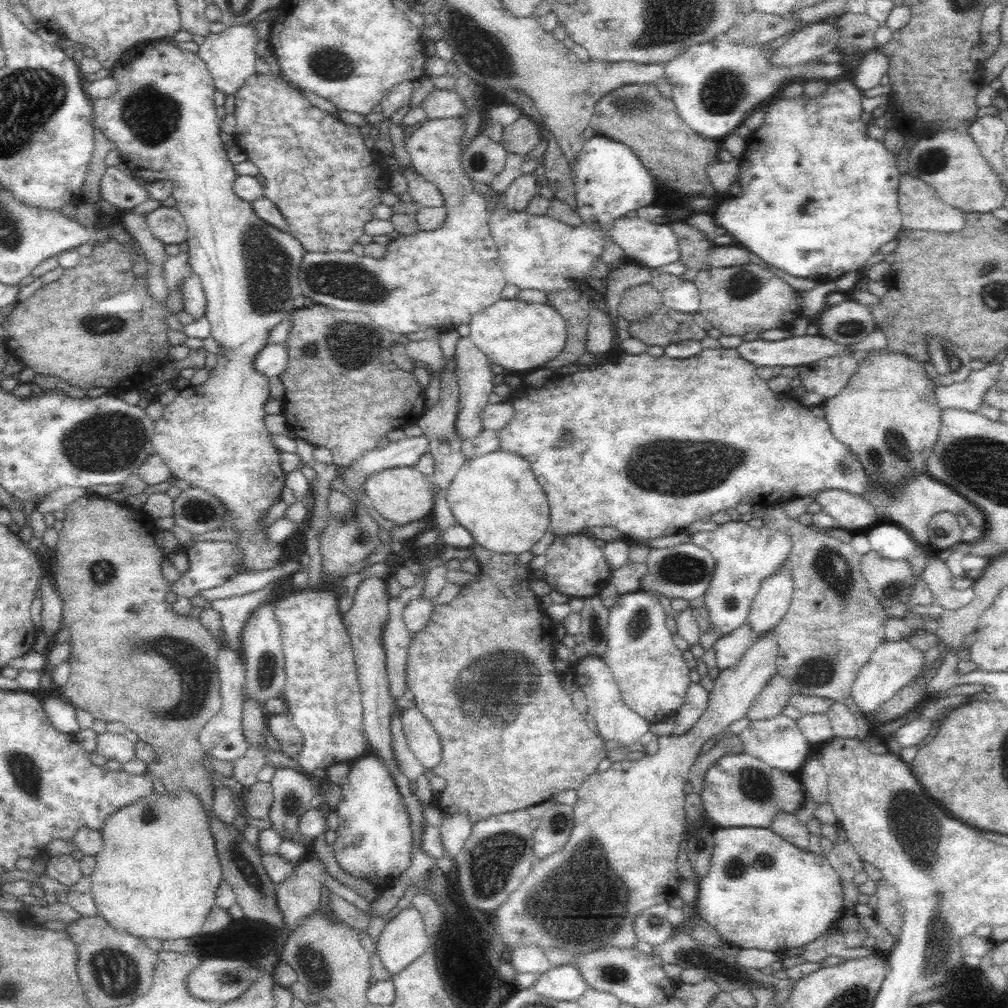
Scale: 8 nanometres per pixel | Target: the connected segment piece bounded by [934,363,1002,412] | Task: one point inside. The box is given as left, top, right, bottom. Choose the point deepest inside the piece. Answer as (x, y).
(967, 395)

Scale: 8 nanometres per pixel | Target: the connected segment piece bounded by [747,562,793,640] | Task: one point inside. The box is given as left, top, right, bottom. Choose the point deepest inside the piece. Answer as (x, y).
(771, 602)

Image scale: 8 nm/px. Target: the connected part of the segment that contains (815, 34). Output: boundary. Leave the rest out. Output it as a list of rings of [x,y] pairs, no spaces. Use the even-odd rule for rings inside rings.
[[[828,22],[797,28],[794,36],[783,40],[782,46],[774,50],[770,63],[775,68],[794,68],[836,50],[838,40],[839,30]]]

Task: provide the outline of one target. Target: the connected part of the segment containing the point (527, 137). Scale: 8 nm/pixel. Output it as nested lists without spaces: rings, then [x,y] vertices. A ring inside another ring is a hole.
[[[527,115],[520,116],[514,124],[504,127],[502,145],[507,153],[522,156],[530,153],[541,140],[538,125]]]

